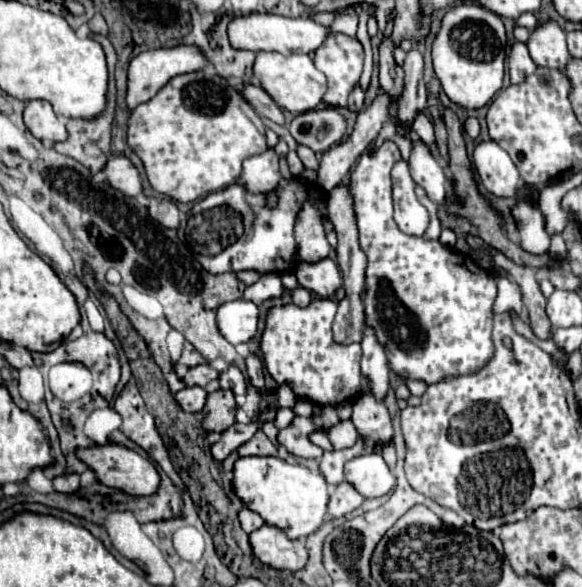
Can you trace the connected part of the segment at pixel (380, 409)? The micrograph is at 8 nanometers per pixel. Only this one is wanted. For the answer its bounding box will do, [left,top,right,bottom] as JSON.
[353,394,393,446]

